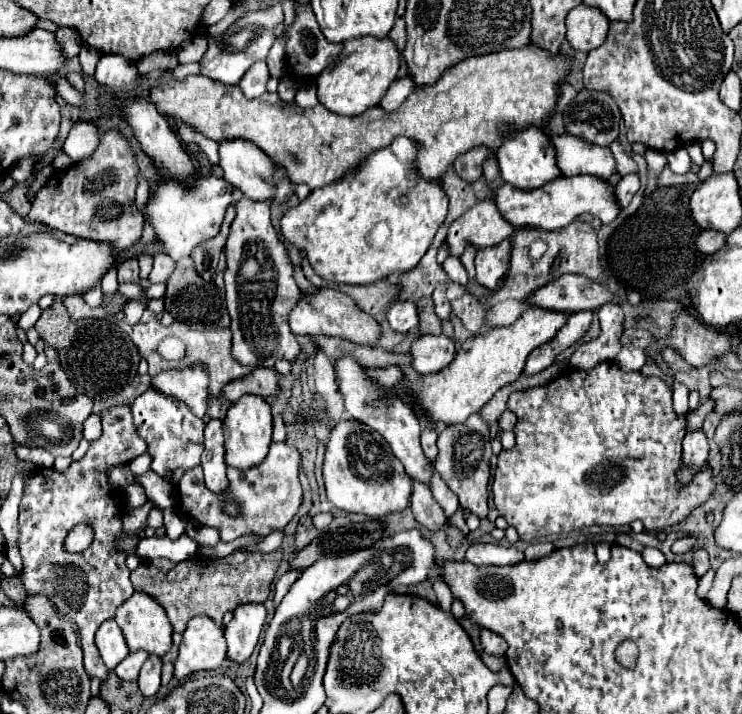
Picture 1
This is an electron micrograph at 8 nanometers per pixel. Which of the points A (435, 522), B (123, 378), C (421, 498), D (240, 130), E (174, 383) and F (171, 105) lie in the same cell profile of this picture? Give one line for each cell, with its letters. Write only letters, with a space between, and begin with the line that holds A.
A C
B
D F
E

